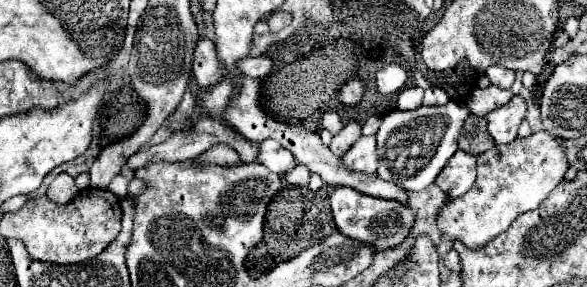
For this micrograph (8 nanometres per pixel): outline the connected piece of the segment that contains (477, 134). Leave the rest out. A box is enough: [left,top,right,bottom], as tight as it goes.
[460,114,496,156]

